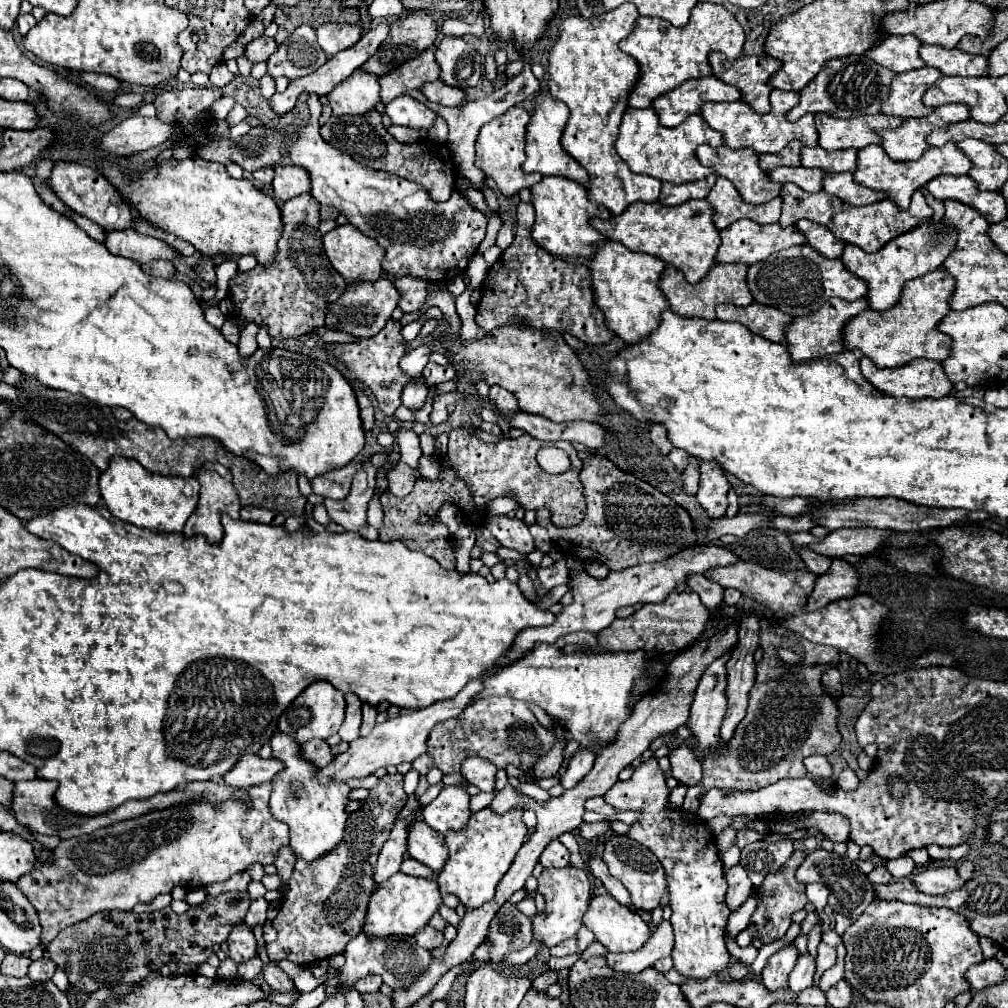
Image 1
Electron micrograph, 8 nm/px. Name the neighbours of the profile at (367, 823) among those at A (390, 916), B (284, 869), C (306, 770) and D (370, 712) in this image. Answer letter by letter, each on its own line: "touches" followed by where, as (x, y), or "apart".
A: touches (366, 908)
B: touches (291, 875)
C: touches (331, 849)
D: apart

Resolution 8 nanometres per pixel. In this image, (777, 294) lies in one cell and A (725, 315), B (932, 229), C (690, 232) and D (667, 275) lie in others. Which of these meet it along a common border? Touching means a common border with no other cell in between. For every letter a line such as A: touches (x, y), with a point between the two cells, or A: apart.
A: touches (774, 307)
B: touches (855, 276)
C: apart
D: touches (747, 285)

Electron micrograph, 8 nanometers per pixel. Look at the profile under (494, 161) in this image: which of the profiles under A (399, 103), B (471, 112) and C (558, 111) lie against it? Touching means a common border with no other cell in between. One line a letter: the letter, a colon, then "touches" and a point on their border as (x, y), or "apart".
A: apart
B: touches (477, 137)
C: touches (525, 153)

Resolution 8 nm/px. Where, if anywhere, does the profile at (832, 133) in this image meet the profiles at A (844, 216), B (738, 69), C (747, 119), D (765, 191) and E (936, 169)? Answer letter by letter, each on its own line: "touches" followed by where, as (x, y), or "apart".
A: apart
B: apart
C: touches (816, 129)
D: apart
E: touches (869, 145)

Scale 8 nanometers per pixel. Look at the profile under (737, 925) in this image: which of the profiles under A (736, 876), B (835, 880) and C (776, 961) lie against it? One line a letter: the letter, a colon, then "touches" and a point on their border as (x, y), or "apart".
A: touches (741, 903)
B: apart
C: apart

